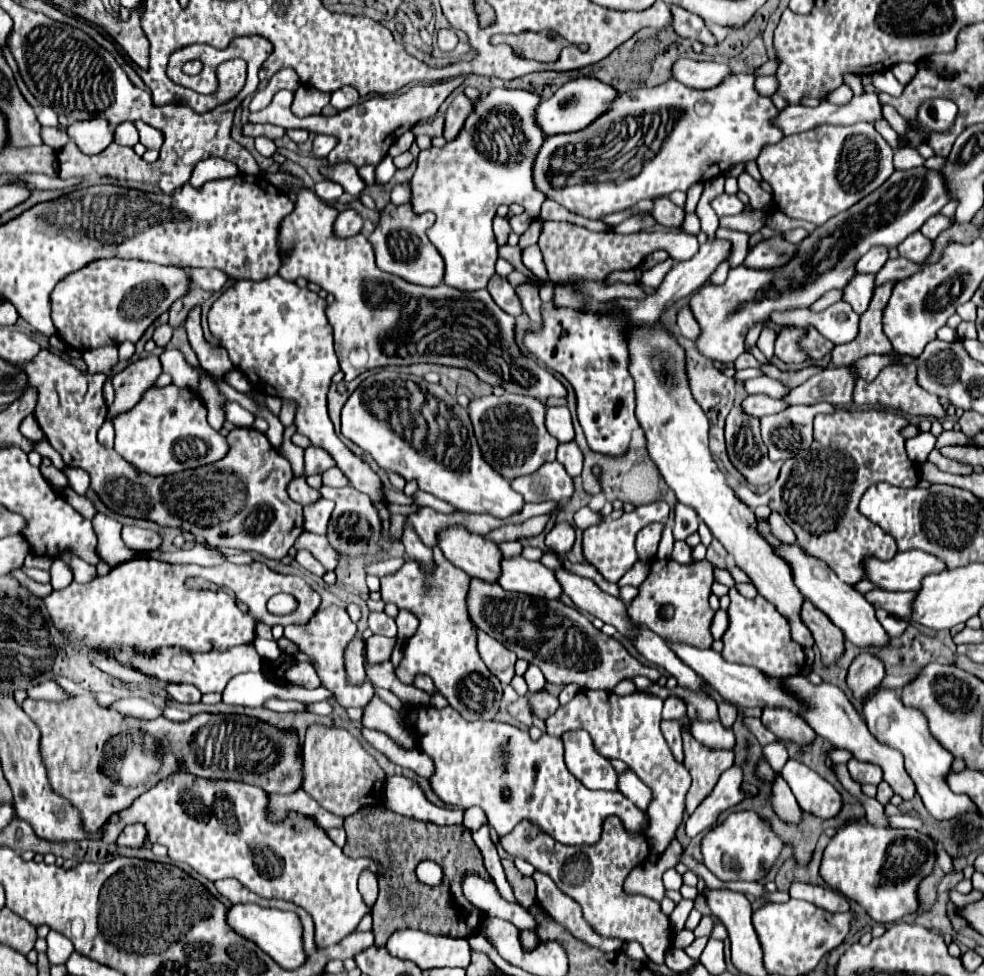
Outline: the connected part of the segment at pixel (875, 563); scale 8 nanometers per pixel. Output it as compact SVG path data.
M921 550L897 552L889 562L873 556L863 558L865 578L881 590L917 590L921 578L945 570L945 564Z

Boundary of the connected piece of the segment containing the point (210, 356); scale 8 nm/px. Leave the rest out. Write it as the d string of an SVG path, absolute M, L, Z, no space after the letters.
M195 306L195 308L191 308L191 312L187 314L183 326L185 326L185 330L187 330L189 342L191 342L195 354L197 354L197 358L199 358L201 368L205 368L205 370L209 370L213 376L221 378L227 370L233 368L233 364L229 364L229 358L227 358L227 354L225 354L223 348L219 348L219 346L209 346L209 344L205 342L203 332L201 332L201 322L199 322L199 318L201 318L201 306Z

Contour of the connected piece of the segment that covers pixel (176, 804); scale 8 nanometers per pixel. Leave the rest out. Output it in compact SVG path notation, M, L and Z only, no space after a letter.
M181 770L173 772L165 780L159 780L153 788L143 792L139 798L135 798L131 806L115 812L101 828L101 842L115 844L123 828L129 824L145 824L149 842L167 846L171 860L189 864L209 880L237 878L245 888L263 898L289 900L301 906L311 914L315 922L315 944L319 948L339 944L349 932L355 932L361 918L371 912L371 906L365 904L357 888L359 874L367 869L379 878L379 874L383 872L371 858L347 858L343 850L327 836L325 828L321 828L319 822L311 816L291 812L283 820L273 822L269 818L269 796L265 794L265 790L245 782L209 780Z

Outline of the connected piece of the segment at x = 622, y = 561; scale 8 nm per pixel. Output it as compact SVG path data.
M657 500L653 504L637 506L633 512L623 514L619 520L607 518L599 526L591 526L583 532L583 554L589 564L593 564L609 582L617 582L625 572L633 568L637 562L637 552L635 552L635 536L637 532L651 524L651 522L667 522L669 516L669 506L663 500Z

